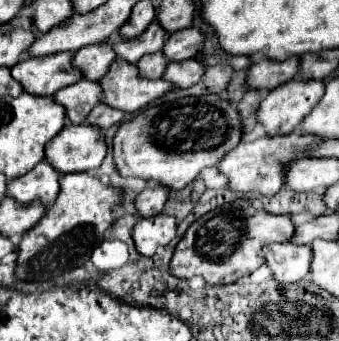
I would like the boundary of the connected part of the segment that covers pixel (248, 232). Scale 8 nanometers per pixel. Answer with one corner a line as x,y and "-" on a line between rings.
237,199
215,211
209,211
189,225
173,251
169,273
187,281
201,275
209,285
235,283
235,279
253,273
265,263
259,255
261,247
269,243
283,243
277,239
279,233
293,235
293,231
295,227
287,215
271,215
255,207
249,199

